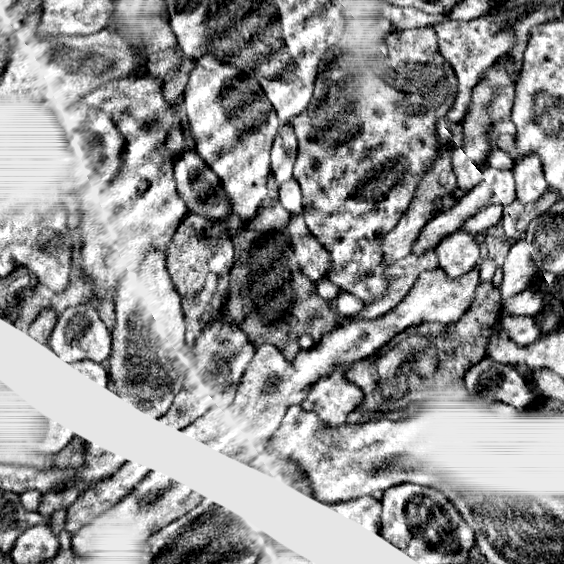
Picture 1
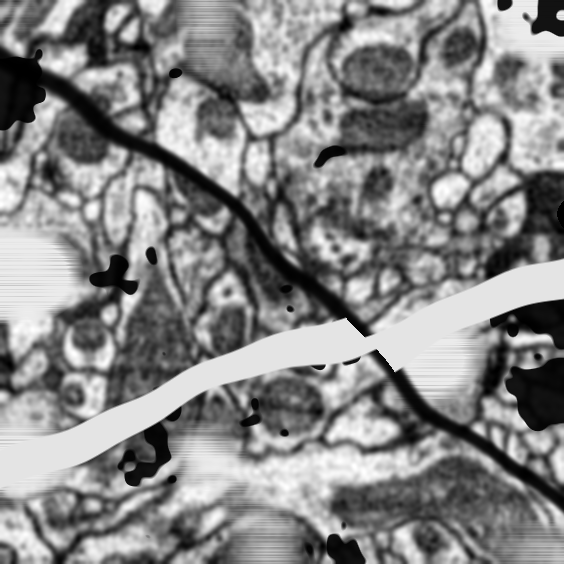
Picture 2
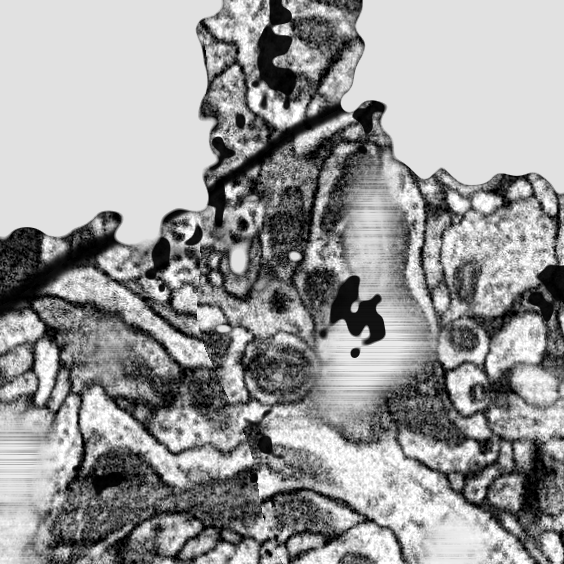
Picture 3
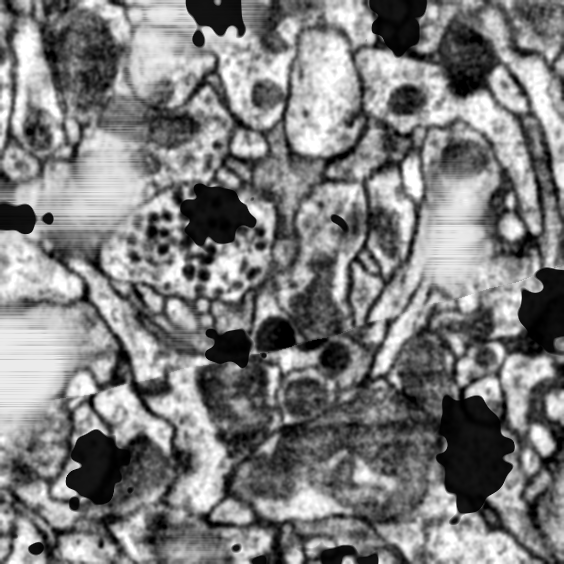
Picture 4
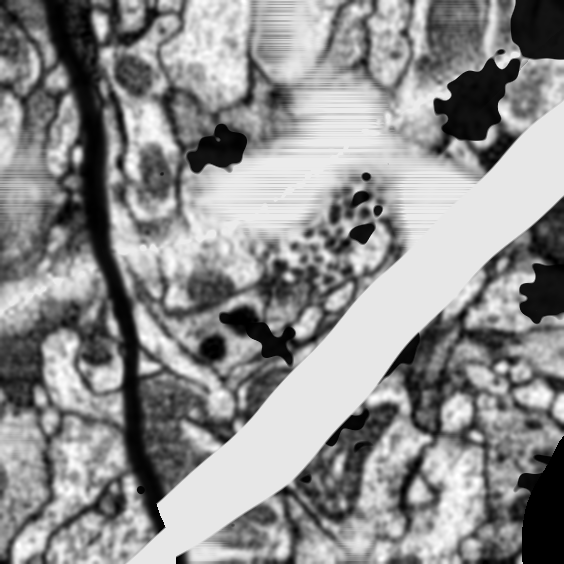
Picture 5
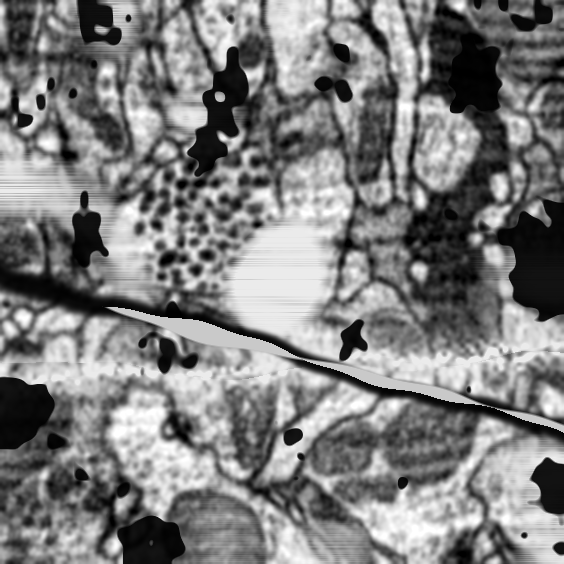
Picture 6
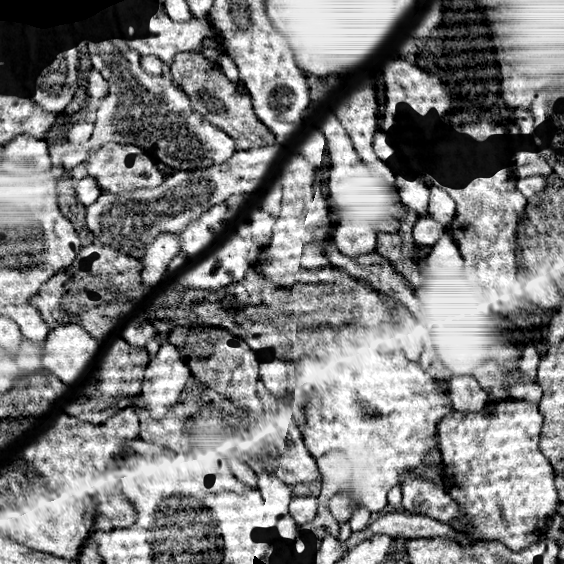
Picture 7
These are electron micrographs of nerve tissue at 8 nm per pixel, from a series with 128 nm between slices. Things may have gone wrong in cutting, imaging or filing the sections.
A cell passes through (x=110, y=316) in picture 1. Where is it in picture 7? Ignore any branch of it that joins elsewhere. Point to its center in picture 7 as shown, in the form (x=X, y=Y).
(x=428, y=231)

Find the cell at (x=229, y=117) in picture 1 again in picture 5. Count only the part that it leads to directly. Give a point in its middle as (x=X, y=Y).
(x=205, y=57)

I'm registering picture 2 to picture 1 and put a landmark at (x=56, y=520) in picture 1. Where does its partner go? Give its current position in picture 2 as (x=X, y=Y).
(x=106, y=520)

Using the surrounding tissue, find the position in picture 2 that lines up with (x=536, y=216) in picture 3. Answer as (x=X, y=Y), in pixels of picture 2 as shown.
(x=24, y=210)

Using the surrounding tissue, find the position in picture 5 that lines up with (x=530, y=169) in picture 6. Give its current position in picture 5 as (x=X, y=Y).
(x=41, y=139)

